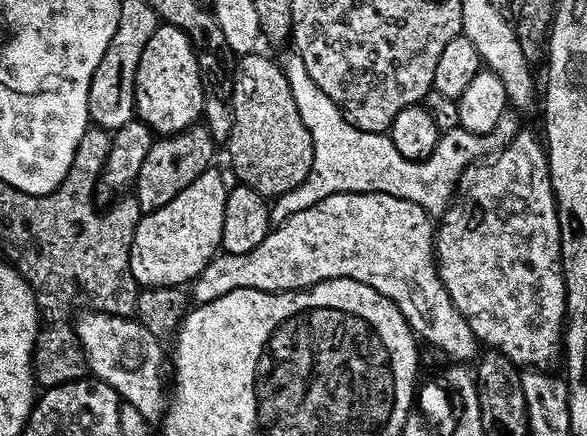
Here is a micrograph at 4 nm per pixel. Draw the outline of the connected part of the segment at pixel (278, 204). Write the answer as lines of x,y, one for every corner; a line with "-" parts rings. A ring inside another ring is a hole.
298,59
286,62
285,72
293,91
293,103
297,103
297,111
301,111
301,123
309,127
313,139
313,167
301,187
274,198
270,206
272,226
285,223
289,215
334,193
383,193
424,207
445,207
465,169
487,153
486,134
457,127
440,134
437,147
425,160
405,159
387,133
366,133
349,124
333,99
309,79

